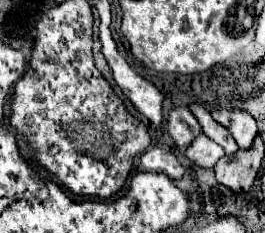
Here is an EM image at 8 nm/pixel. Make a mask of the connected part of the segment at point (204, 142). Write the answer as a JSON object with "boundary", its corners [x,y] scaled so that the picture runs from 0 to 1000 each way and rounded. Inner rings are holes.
{"boundary":[[[747,575],[709,627],[702,670],[762,721],[808,721],[808,704],[845,670],[845,644],[830,644],[830,627],[815,627],[792,592],[770,592],[770,575]]]}

